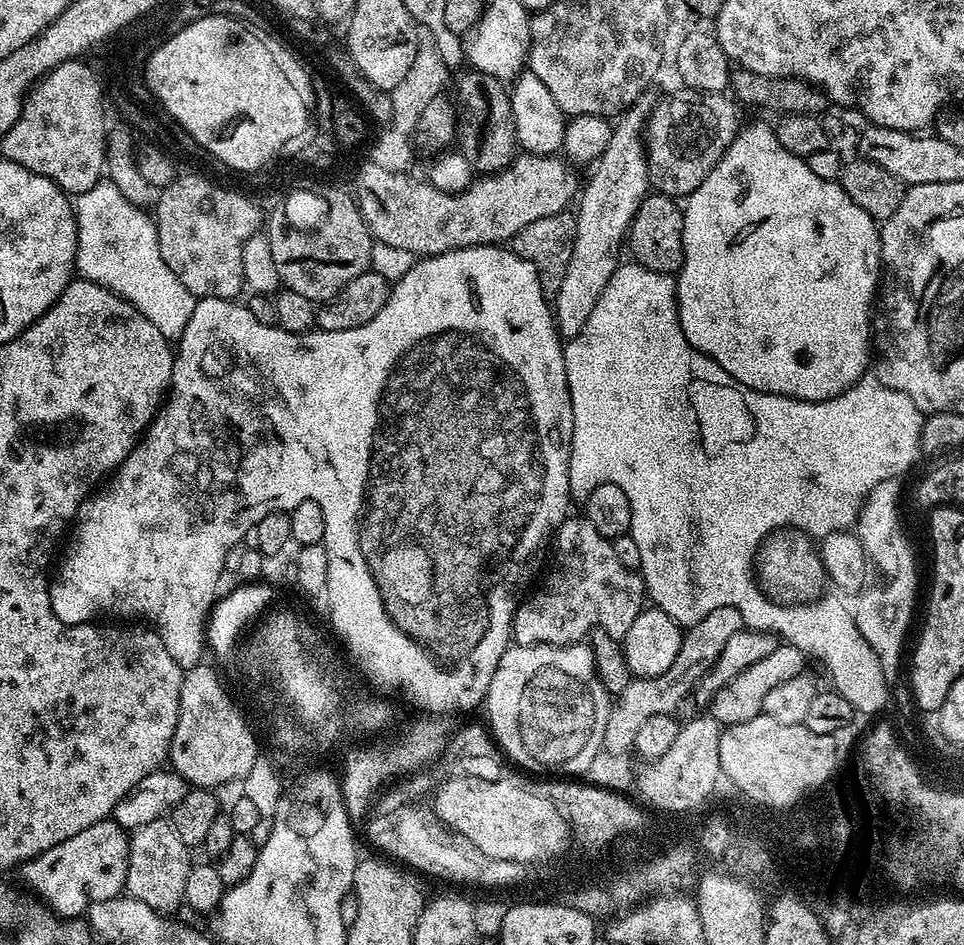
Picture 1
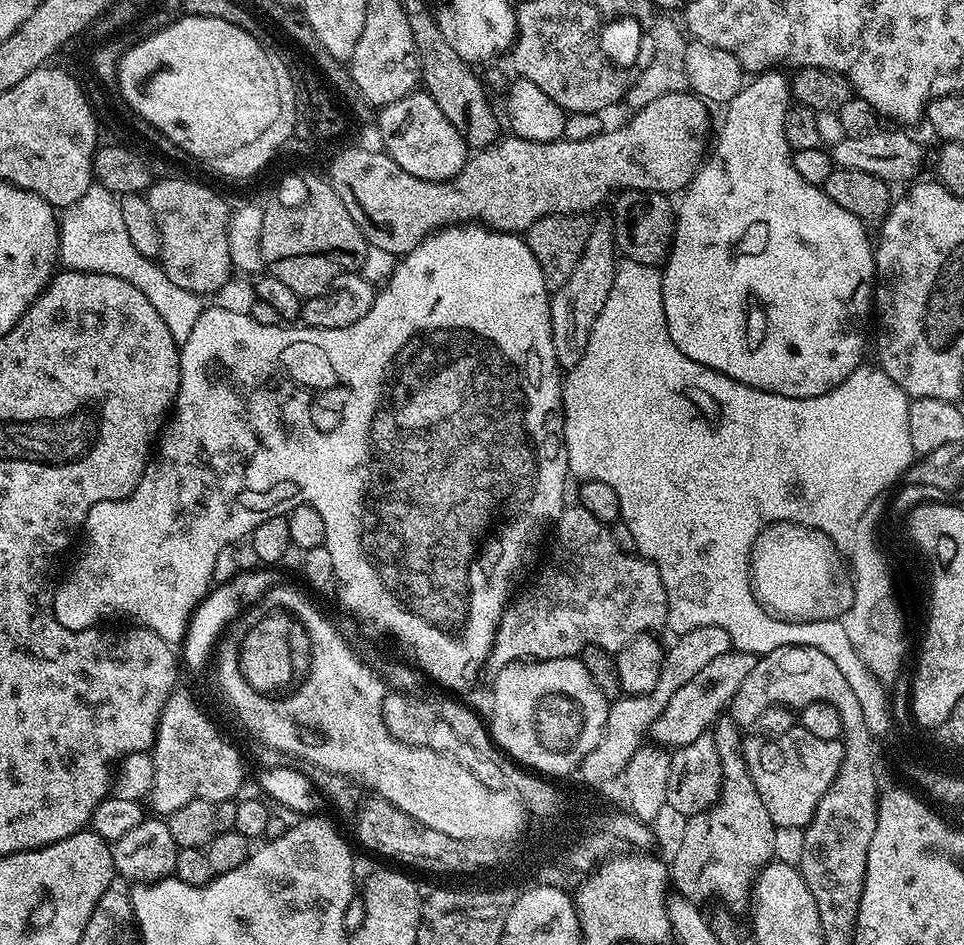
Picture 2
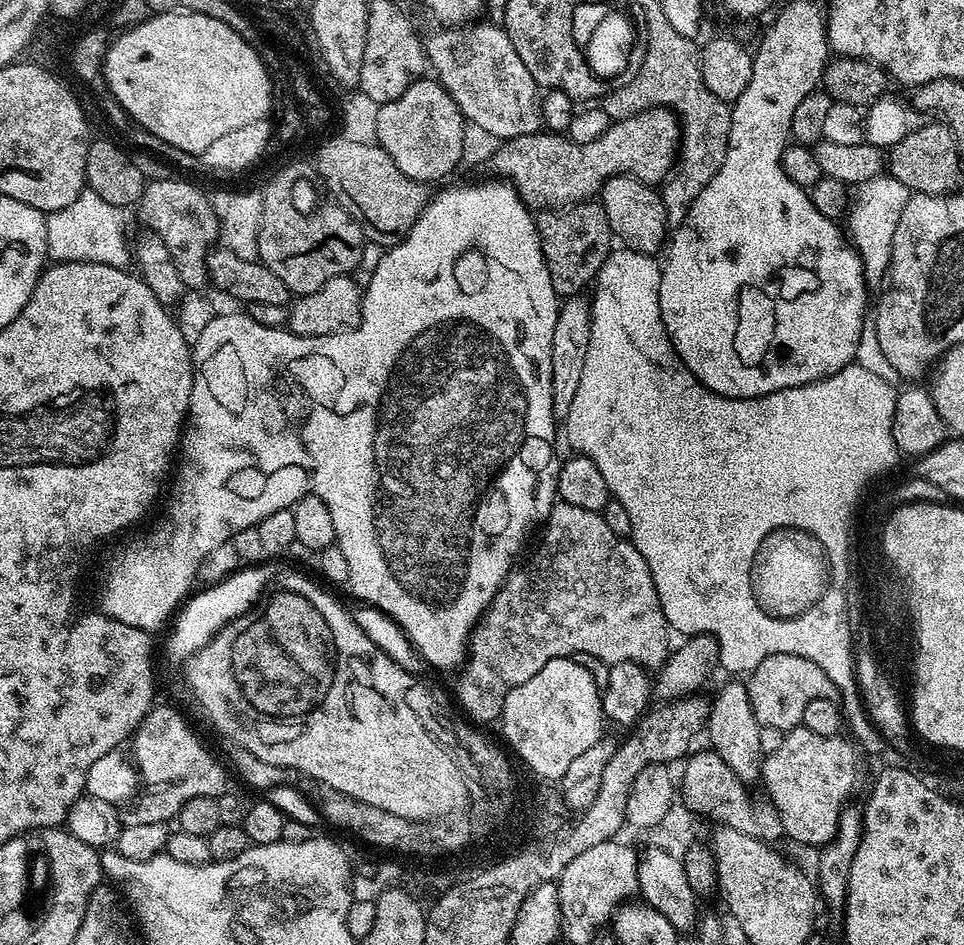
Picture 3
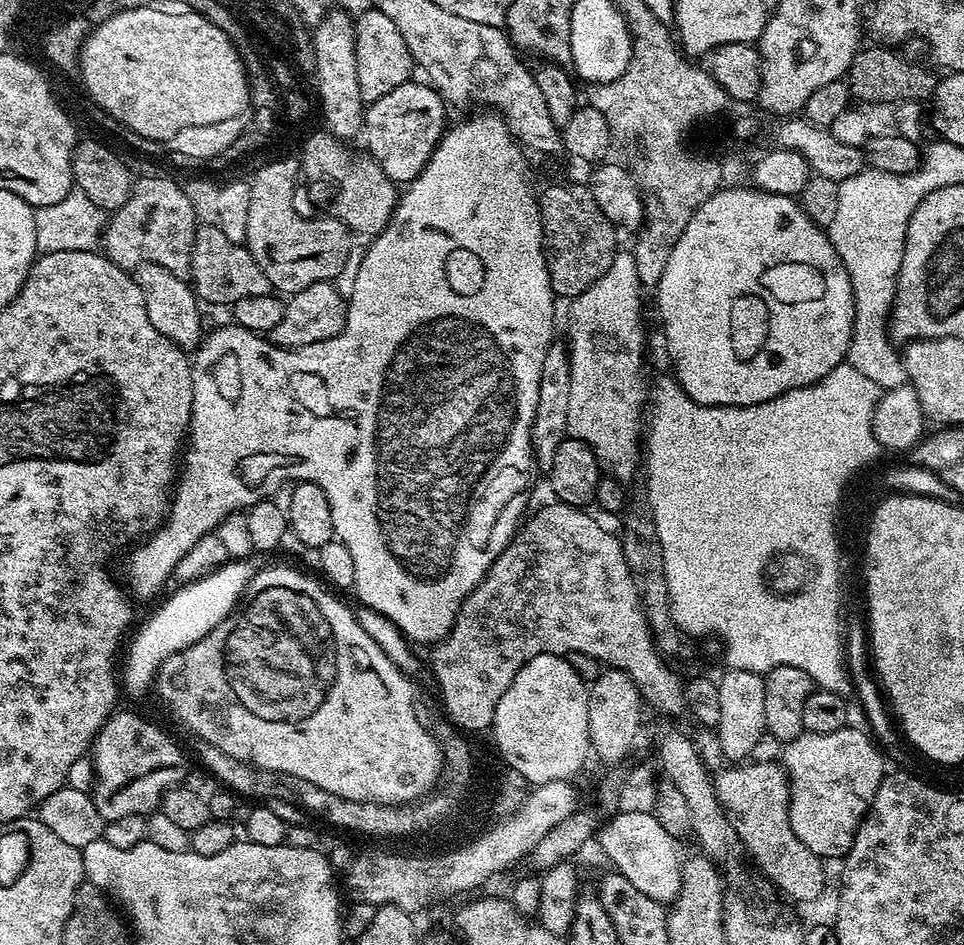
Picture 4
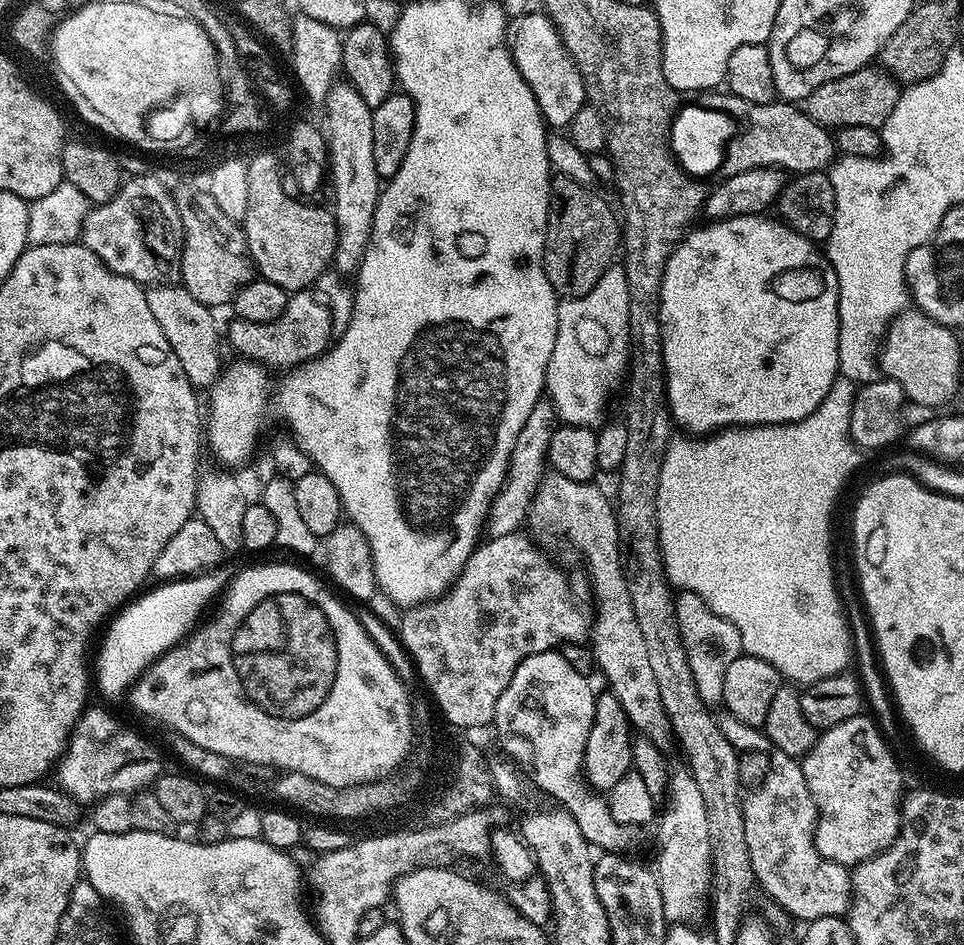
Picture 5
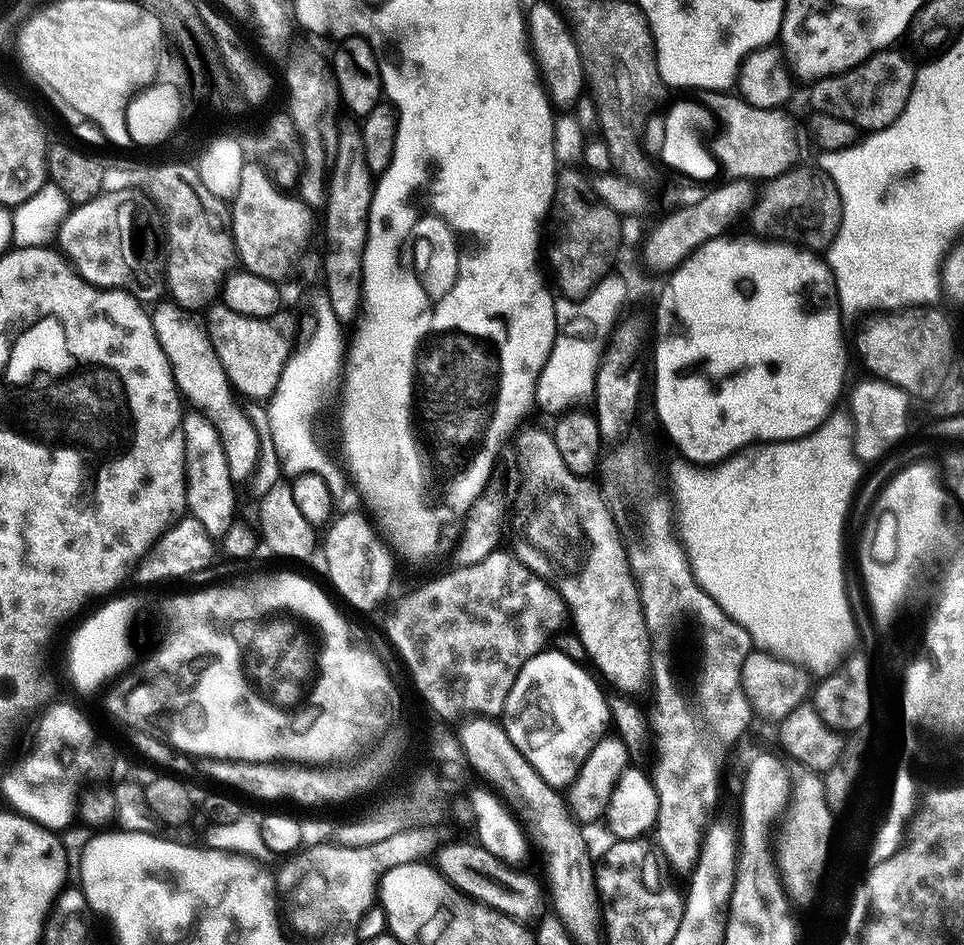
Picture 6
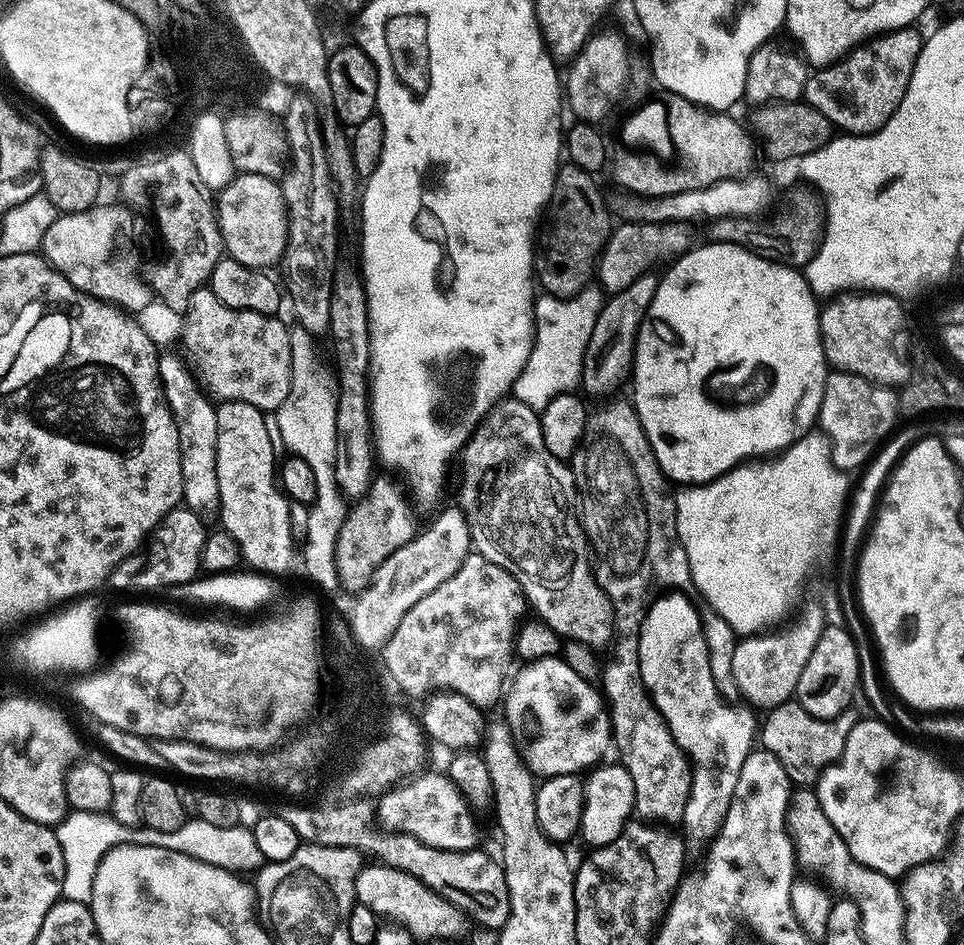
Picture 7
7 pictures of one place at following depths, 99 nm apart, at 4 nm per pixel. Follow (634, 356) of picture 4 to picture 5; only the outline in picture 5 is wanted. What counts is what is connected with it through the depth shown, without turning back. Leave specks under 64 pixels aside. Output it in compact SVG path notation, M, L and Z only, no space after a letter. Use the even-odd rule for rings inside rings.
M623 267L607 268L598 278L594 290L590 294L579 296L573 300L567 298L559 301L558 330L554 350L550 354L548 369L544 375L544 386L547 399L556 407L556 415L564 424L573 424L593 430L601 427L605 419L604 407L608 404L608 395L616 383L621 383L630 359L630 345L628 342L628 283Z

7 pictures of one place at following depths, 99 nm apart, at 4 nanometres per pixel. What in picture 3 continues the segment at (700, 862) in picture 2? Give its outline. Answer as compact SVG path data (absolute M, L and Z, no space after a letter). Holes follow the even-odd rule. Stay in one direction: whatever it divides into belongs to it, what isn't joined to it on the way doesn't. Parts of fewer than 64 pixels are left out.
M747 683L722 685L720 693L714 698L711 697L710 703L706 737L708 736L709 742L712 743L709 744L711 751L716 752L718 758L722 758L722 762L726 762L726 766L730 766L730 770L734 770L734 774L738 779L745 782L759 781L762 776L762 753L759 748L759 732L762 725L760 725L754 714L754 706L750 702Z

